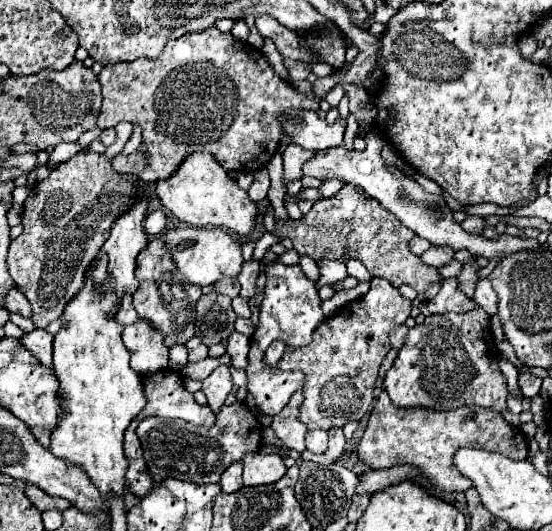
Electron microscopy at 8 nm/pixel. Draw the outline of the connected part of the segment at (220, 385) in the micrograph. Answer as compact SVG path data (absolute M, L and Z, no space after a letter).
M221 365L217 367L207 379L203 379L203 387L201 391L207 395L207 407L217 415L227 399L227 395L231 393L233 383L231 383L231 373L229 367Z

